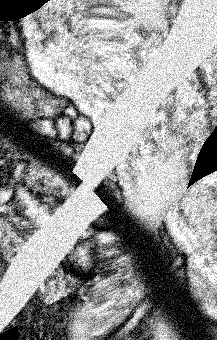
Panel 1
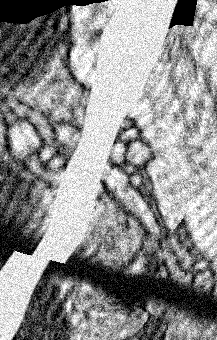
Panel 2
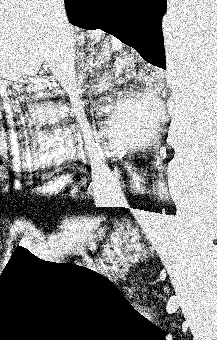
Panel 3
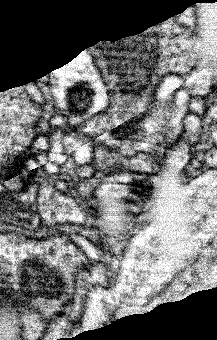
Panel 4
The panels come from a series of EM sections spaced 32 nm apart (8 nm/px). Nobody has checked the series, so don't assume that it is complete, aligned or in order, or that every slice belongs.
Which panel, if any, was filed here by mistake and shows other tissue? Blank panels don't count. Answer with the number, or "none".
none

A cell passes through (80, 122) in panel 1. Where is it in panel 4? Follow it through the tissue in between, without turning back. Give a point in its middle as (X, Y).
(213, 158)

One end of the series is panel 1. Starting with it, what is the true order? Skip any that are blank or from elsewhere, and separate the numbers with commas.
1, 2, 3, 4

